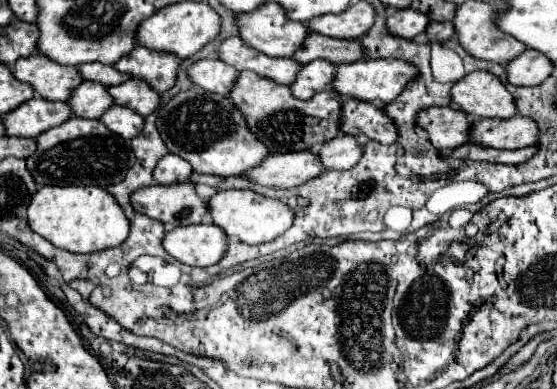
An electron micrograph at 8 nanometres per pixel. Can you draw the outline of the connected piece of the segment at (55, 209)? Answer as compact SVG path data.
M44 185L32 197L28 207L28 223L38 235L72 253L94 253L120 247L130 235L130 223L124 209L106 189L94 185Z

